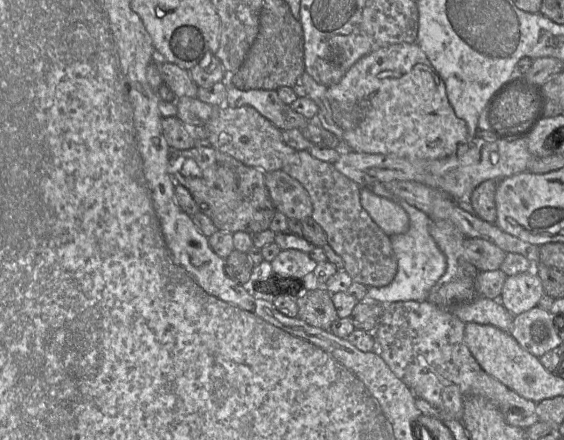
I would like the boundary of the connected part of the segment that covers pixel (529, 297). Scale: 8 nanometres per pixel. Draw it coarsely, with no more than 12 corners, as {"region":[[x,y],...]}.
{"region":[[534,270],[506,278],[499,302],[513,316],[544,294]]}

